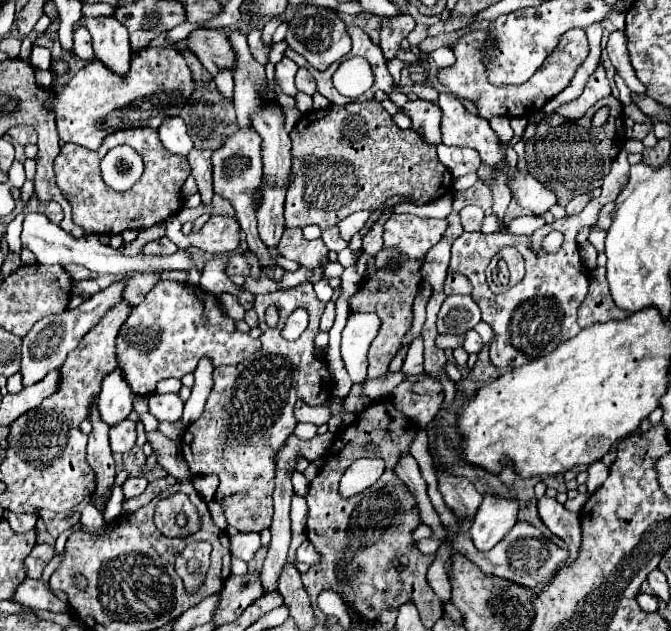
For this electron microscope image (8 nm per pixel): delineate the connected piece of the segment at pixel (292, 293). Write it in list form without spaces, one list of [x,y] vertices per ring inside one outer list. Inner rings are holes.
[[[295,286],[291,290],[279,290],[263,296],[255,296],[255,312],[261,328],[261,352],[235,366],[215,368],[213,392],[207,400],[205,412],[183,434],[181,450],[193,474],[217,474],[219,488],[215,500],[223,506],[227,518],[235,518],[239,532],[261,532],[271,524],[273,516],[273,478],[275,462],[273,454],[285,444],[287,436],[295,428],[293,406],[297,398],[303,398],[309,406],[325,404],[333,392],[329,368],[315,352],[315,334],[319,332],[319,320],[323,314],[323,302],[317,298],[313,286]],[[269,304],[277,304],[281,320],[277,328],[267,328],[263,312]],[[295,308],[305,308],[309,314],[307,330],[293,342],[281,336],[281,324]]]

